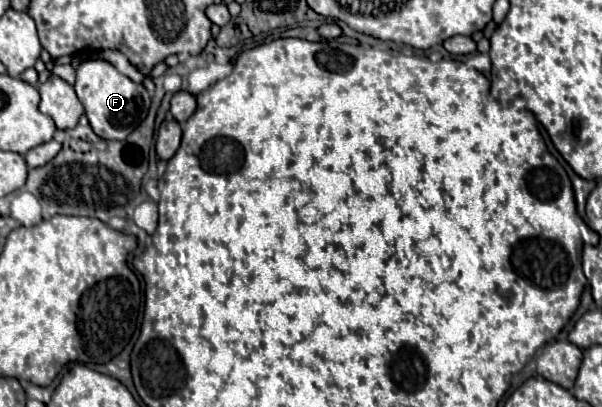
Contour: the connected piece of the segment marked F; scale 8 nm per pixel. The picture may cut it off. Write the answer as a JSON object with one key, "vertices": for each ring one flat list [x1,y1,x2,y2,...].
{"vertices":[[86,60,76,70,74,90,86,110,92,130,104,140,126,140,146,118,150,108,150,96,142,84,132,82,120,74,112,64,104,60]]}

